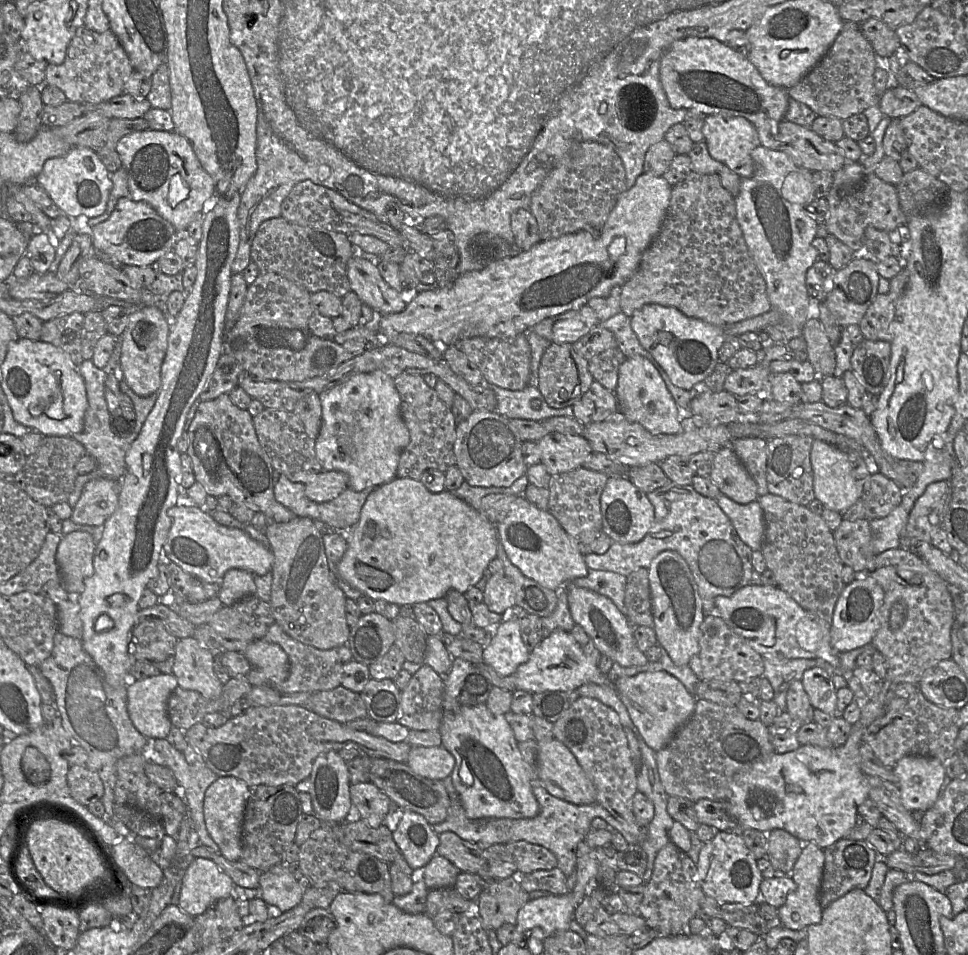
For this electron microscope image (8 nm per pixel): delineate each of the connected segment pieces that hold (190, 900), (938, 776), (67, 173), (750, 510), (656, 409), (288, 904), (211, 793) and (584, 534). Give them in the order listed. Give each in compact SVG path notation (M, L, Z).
M195 858L185 870L177 906L196 917L222 898L230 896L234 883L212 860Z
M909 755L893 767L903 806L913 811L929 810L941 793L946 777L944 764L937 758Z
M75 146L63 156L46 160L36 178L52 201L68 217L85 215L93 218L105 212L112 189L111 175L97 152L90 148Z
M726 495L716 499L721 510L731 520L739 537L753 550L761 550L765 532L764 514L756 500L749 504L738 504Z
M627 357L620 365L615 390L618 411L630 422L637 422L654 435L681 432L682 412L678 408L661 375L647 358Z
M285 864L260 873L258 895L268 907L285 912L300 904L305 887L295 880Z
M218 777L205 792L203 812L207 831L217 844L220 854L229 861L239 861L241 855L242 822L250 787L241 779Z
M583 467L550 477L548 511L558 520L584 556L593 552L592 544L602 531L600 498L608 479L609 475L605 473Z

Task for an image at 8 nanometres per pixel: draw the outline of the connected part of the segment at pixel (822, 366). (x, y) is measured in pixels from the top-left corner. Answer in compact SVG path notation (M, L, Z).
M809 318L801 336L806 341L807 359L813 366L818 378L834 376L836 355L818 319Z

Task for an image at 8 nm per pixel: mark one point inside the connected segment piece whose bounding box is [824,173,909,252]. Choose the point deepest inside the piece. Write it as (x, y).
(874, 202)

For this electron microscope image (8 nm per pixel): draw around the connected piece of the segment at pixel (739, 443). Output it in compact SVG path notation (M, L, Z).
M744 437L736 439L730 445L756 481L759 497L769 493L766 479L767 443L764 438Z

